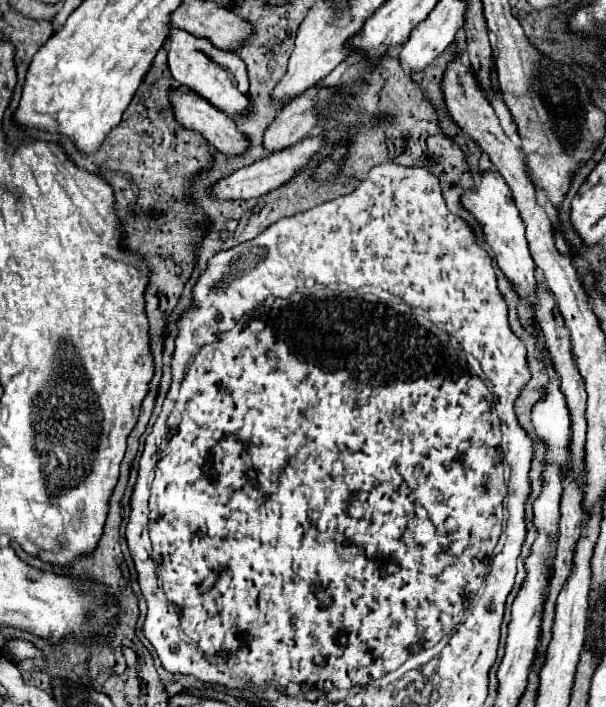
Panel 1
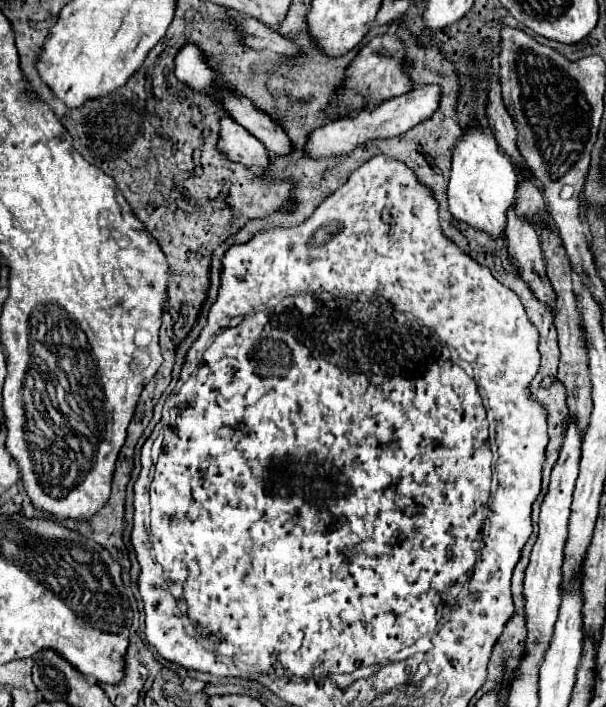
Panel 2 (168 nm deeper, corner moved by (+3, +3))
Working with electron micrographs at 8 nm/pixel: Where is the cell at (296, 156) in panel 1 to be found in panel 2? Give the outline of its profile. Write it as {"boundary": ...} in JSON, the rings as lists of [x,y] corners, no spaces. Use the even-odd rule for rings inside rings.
{"boundary":[[[435,84],[419,86],[407,94],[381,102],[373,110],[361,110],[355,118],[345,116],[345,118],[333,120],[333,122],[325,124],[323,128],[311,132],[309,144],[307,144],[307,154],[313,158],[337,156],[337,154],[347,154],[347,152],[355,150],[357,146],[361,146],[363,142],[373,140],[373,138],[399,136],[399,134],[411,130],[413,126],[417,126],[419,122],[429,120],[433,116],[433,112],[439,108],[439,102],[441,102],[441,86],[435,86]]]}

